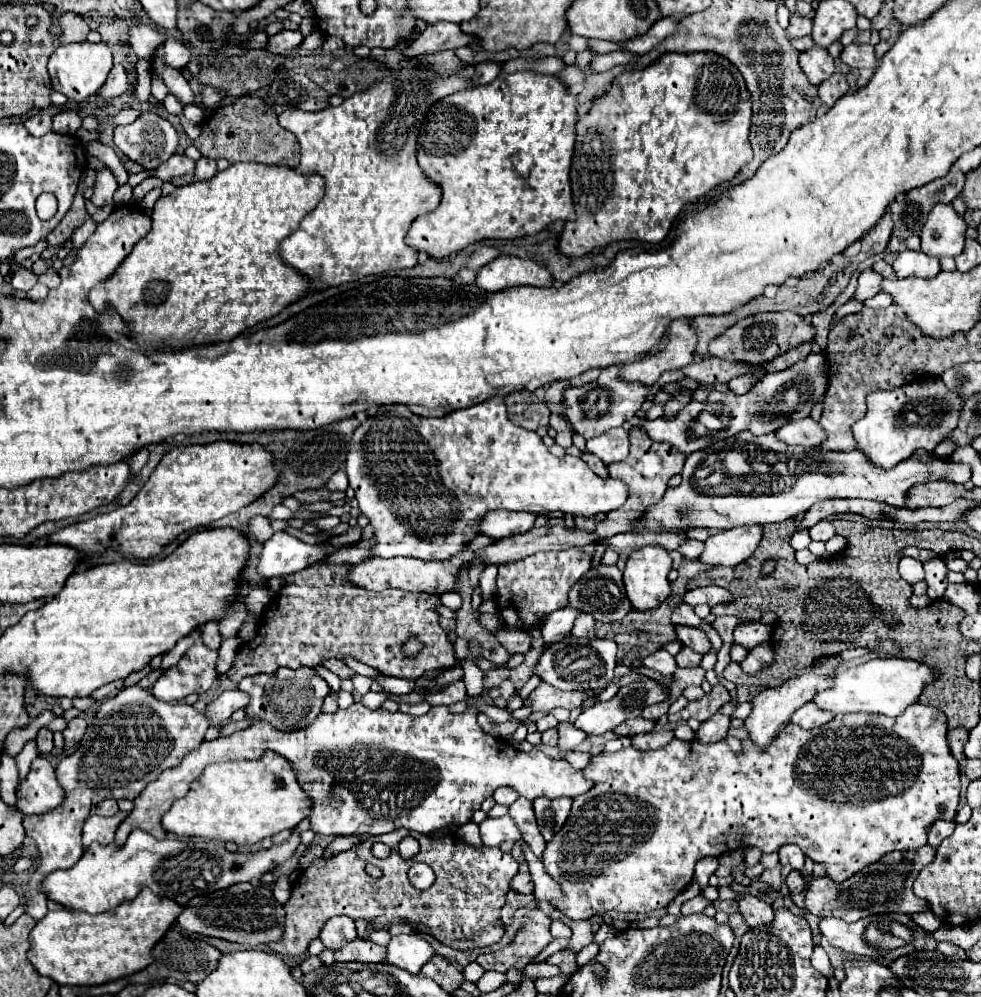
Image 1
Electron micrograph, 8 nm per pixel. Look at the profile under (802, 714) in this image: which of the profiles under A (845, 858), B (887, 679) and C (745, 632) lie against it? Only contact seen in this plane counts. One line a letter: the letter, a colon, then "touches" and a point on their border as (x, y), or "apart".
A: touches (812, 727)
B: touches (822, 709)
C: apart

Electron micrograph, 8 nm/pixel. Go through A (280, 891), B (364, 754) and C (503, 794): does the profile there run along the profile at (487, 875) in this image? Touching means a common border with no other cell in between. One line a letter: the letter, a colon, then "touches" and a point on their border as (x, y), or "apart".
A: touches (290, 894)
B: touches (398, 829)
C: apart

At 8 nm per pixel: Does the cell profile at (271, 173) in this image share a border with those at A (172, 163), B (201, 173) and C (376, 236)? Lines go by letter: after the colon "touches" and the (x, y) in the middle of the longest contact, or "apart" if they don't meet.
A: touches (185, 184)
B: touches (206, 179)
C: touches (299, 224)

